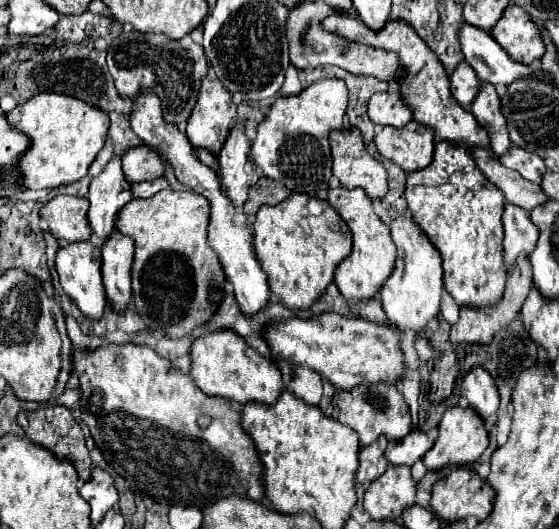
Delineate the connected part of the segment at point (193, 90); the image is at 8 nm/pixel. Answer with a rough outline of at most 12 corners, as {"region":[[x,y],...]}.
{"region":[[123,31],[107,51],[119,93],[151,87],[185,123],[207,75],[189,35]]}

